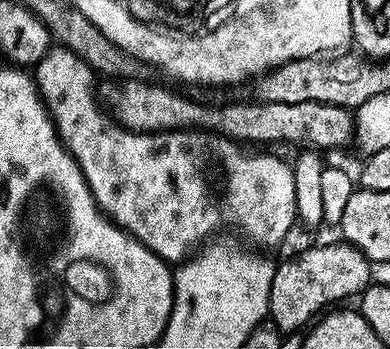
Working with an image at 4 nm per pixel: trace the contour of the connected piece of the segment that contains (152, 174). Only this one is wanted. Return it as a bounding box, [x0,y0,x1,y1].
[34,45,297,265]

